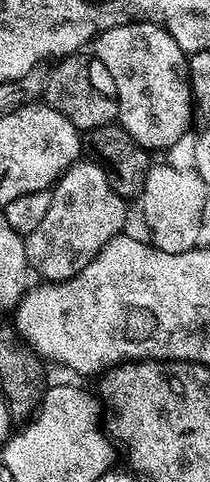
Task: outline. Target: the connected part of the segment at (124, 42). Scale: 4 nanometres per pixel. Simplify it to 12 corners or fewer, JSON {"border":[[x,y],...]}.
{"border":[[149,21],[94,38],[118,124],[169,150],[193,122],[186,55]]}

